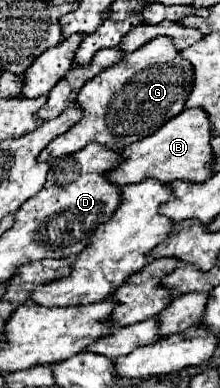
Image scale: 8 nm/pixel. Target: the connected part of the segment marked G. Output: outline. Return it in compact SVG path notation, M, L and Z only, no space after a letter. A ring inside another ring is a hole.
M157 37L137 51L127 53L121 63L107 67L95 79L85 83L75 99L75 105L83 111L81 121L77 121L67 133L53 139L49 147L39 153L39 161L71 155L89 143L121 151L123 147L155 133L171 117L179 115L191 85L193 69L189 67L189 61L179 55L169 37Z

